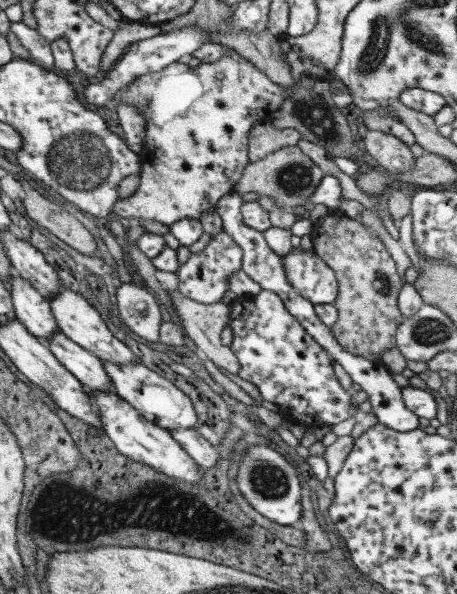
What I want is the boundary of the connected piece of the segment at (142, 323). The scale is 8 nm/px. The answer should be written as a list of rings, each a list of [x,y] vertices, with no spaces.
[[[121,283],[117,289],[117,304],[115,312],[119,312],[119,320],[123,320],[141,338],[158,342],[161,323],[165,321],[167,316],[164,307],[152,291],[148,288],[138,287],[135,283]]]

